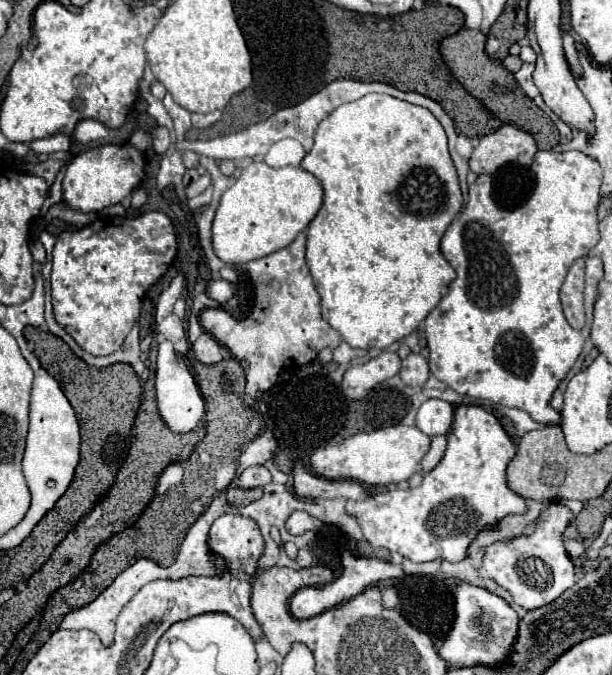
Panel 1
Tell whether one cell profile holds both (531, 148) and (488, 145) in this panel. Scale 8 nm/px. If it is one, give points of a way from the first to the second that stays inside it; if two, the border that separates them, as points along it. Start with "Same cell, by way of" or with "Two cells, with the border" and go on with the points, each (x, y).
Same cell, by way of (518, 139)

